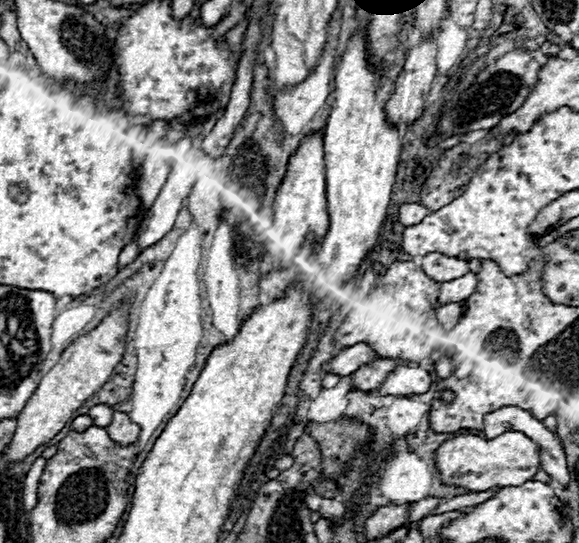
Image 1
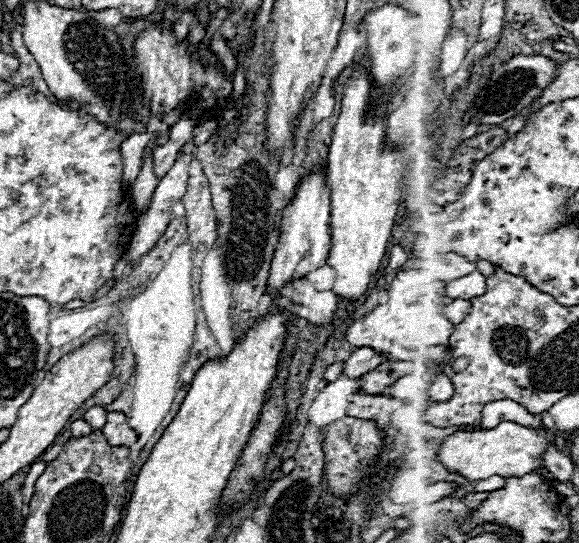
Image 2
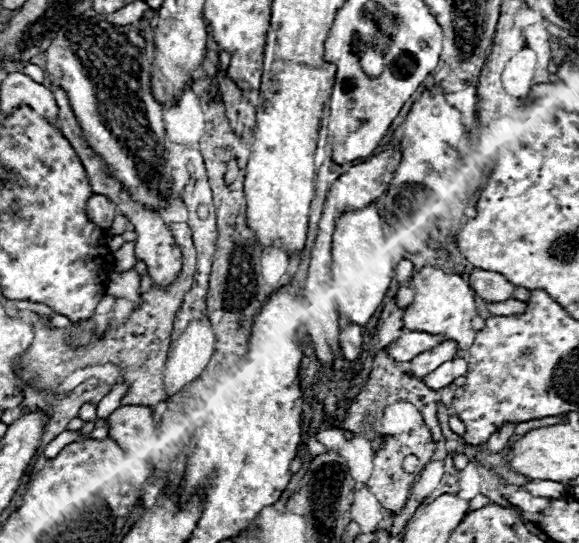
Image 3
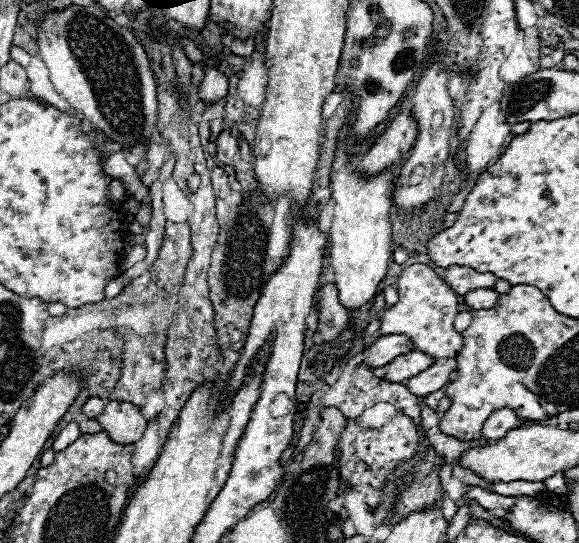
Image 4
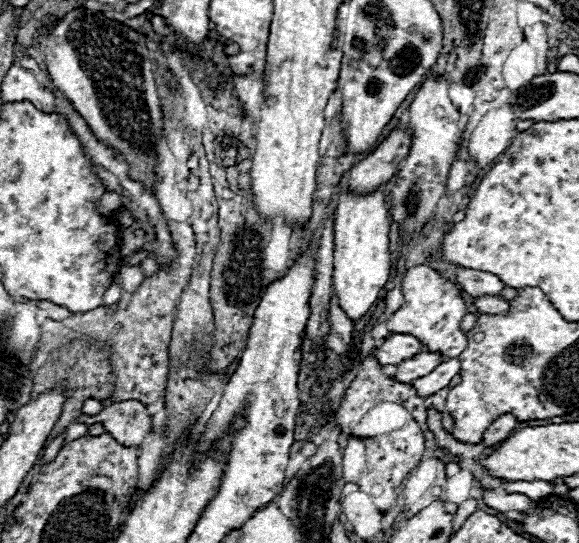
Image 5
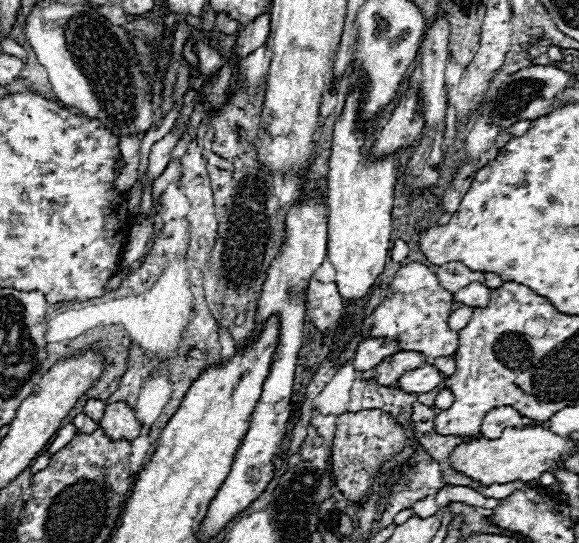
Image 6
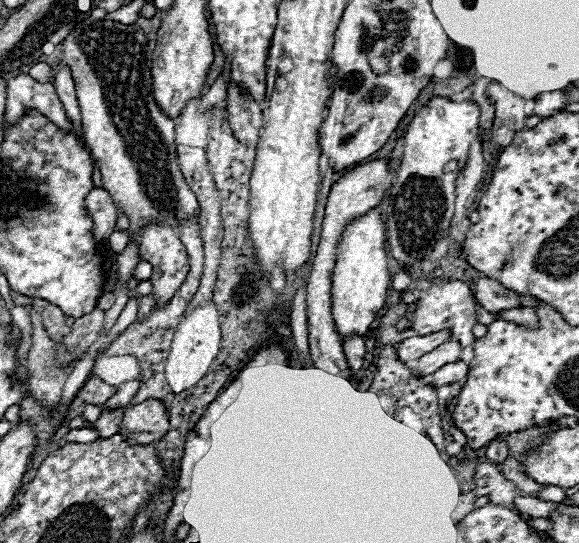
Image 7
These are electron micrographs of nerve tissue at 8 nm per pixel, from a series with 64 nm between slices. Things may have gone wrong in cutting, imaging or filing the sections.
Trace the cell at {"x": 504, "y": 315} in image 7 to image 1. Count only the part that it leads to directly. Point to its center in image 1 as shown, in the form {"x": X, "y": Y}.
{"x": 454, "y": 292}

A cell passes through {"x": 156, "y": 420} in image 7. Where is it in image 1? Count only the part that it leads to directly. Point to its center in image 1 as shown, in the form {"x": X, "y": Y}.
{"x": 121, "y": 430}

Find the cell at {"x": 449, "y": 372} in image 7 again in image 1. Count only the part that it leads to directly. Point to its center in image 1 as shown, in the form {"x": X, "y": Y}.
{"x": 402, "y": 381}

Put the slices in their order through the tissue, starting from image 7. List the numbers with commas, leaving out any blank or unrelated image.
7, 3, 5, 4, 6, 2, 1

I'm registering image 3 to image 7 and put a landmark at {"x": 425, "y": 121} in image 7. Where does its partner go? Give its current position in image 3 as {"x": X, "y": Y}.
{"x": 421, "y": 124}

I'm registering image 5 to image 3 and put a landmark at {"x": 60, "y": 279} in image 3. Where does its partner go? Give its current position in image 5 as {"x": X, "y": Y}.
{"x": 64, "y": 276}

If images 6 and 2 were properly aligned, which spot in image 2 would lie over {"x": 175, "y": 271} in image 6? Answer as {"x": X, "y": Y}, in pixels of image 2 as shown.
{"x": 175, "y": 277}

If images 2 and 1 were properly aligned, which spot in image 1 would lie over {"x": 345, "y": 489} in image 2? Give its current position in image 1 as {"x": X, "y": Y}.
{"x": 349, "y": 485}

